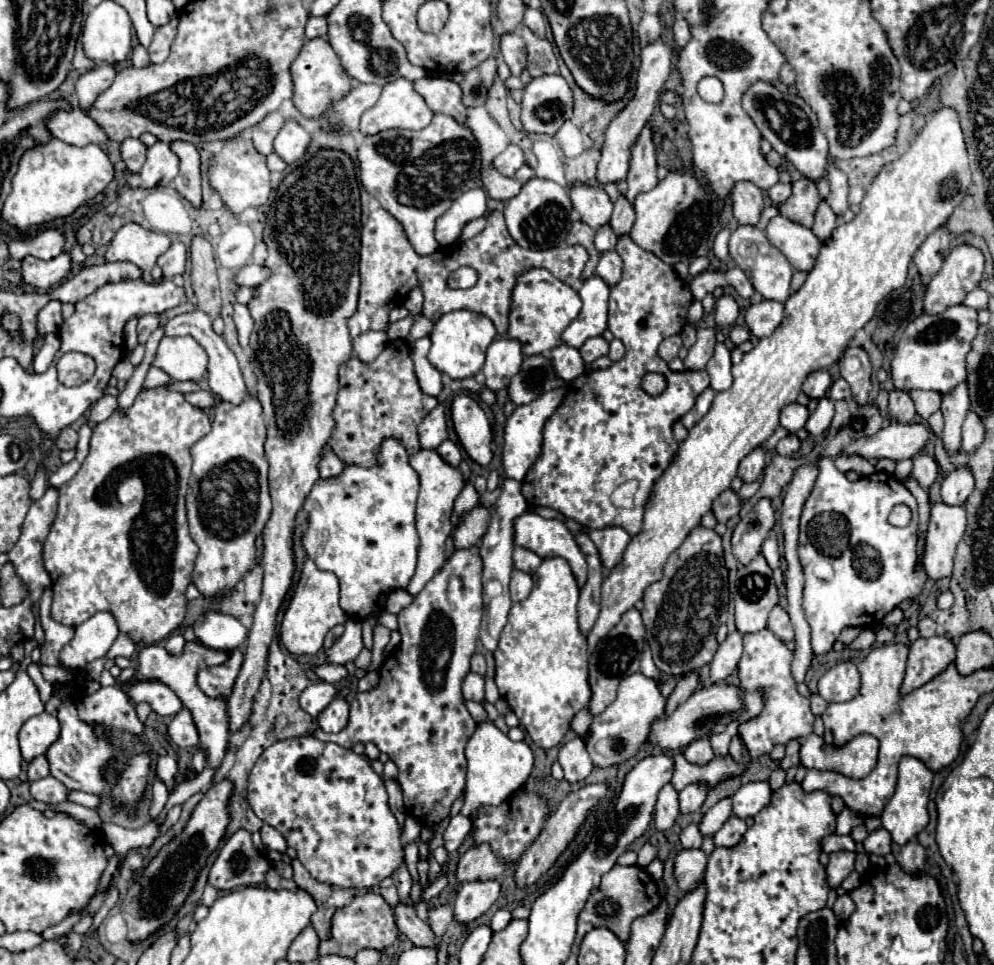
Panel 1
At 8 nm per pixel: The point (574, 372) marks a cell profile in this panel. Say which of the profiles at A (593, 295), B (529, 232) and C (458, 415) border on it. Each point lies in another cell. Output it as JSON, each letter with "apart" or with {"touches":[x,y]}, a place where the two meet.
{"A":{"touches":[569,345]},"B":"apart","C":"apart"}

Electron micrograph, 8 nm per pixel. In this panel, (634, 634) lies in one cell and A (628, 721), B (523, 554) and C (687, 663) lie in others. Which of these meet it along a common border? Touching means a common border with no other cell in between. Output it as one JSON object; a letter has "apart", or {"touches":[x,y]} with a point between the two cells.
{"A":{"touches":[616,692]},"B":"apart","C":{"touches":[643,626]}}

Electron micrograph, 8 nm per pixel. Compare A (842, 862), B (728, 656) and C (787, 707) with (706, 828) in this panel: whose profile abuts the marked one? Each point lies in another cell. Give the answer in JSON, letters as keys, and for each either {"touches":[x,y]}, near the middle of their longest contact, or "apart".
{"A":"apart","B":"apart","C":"apart"}

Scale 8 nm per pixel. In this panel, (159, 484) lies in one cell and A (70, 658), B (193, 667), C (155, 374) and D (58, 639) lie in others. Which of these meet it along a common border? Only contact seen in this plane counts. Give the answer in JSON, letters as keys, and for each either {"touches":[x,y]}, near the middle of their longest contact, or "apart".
{"A":{"touches":[101,611]},"B":{"touches":[151,644]},"C":{"touches":[155,387]},"D":{"touches":[53,617]}}

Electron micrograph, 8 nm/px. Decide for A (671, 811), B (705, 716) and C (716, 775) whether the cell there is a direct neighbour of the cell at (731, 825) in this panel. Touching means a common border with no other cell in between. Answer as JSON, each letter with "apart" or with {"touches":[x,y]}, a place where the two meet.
{"A":"apart","B":"apart","C":"apart"}

